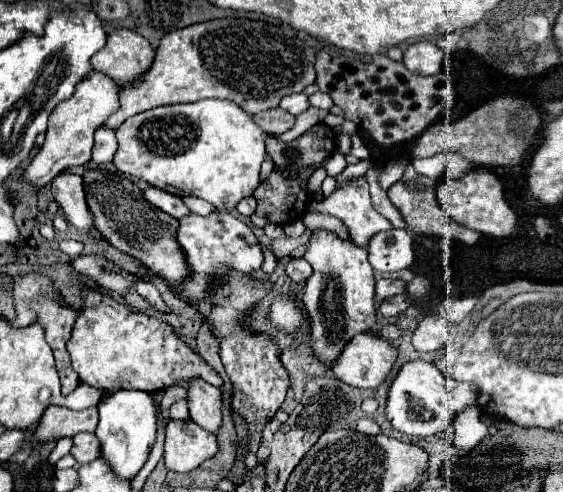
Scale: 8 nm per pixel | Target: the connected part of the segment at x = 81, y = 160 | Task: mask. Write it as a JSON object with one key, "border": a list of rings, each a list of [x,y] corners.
{"border":[[[92,71],[86,81],[78,83],[74,97],[70,101],[64,101],[54,109],[48,121],[48,131],[46,131],[46,141],[30,161],[30,165],[24,169],[20,175],[22,181],[34,185],[36,189],[46,187],[58,173],[74,167],[74,165],[86,165],[90,161],[92,153],[92,135],[94,131],[120,107],[118,101],[118,87],[114,85],[112,79],[106,75]]]}

